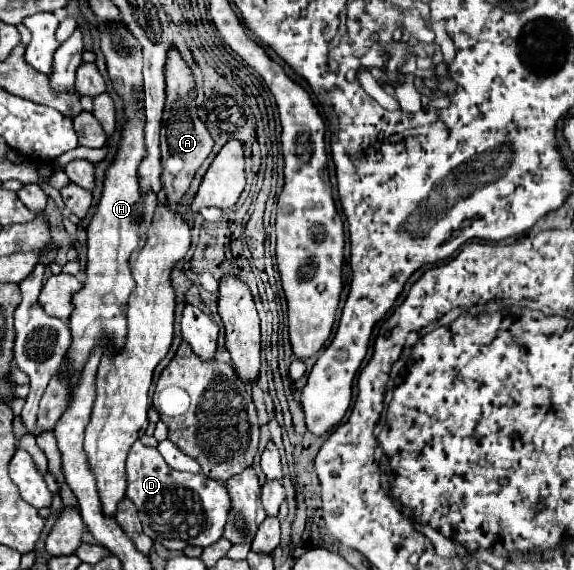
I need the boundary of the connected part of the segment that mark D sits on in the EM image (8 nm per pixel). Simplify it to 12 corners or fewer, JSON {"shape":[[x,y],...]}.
{"shape":[[135,441],[127,495],[171,551],[221,539],[225,483]]}

